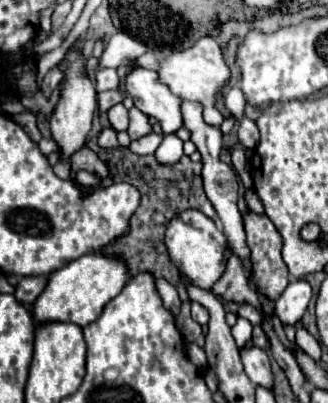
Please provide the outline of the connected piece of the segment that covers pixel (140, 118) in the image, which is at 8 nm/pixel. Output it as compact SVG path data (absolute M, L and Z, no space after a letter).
M131 108L129 116L131 116L131 124L129 124L131 140L137 140L137 138L151 132L151 124L149 124L149 120L147 120L147 116L143 112L139 112L137 108Z

